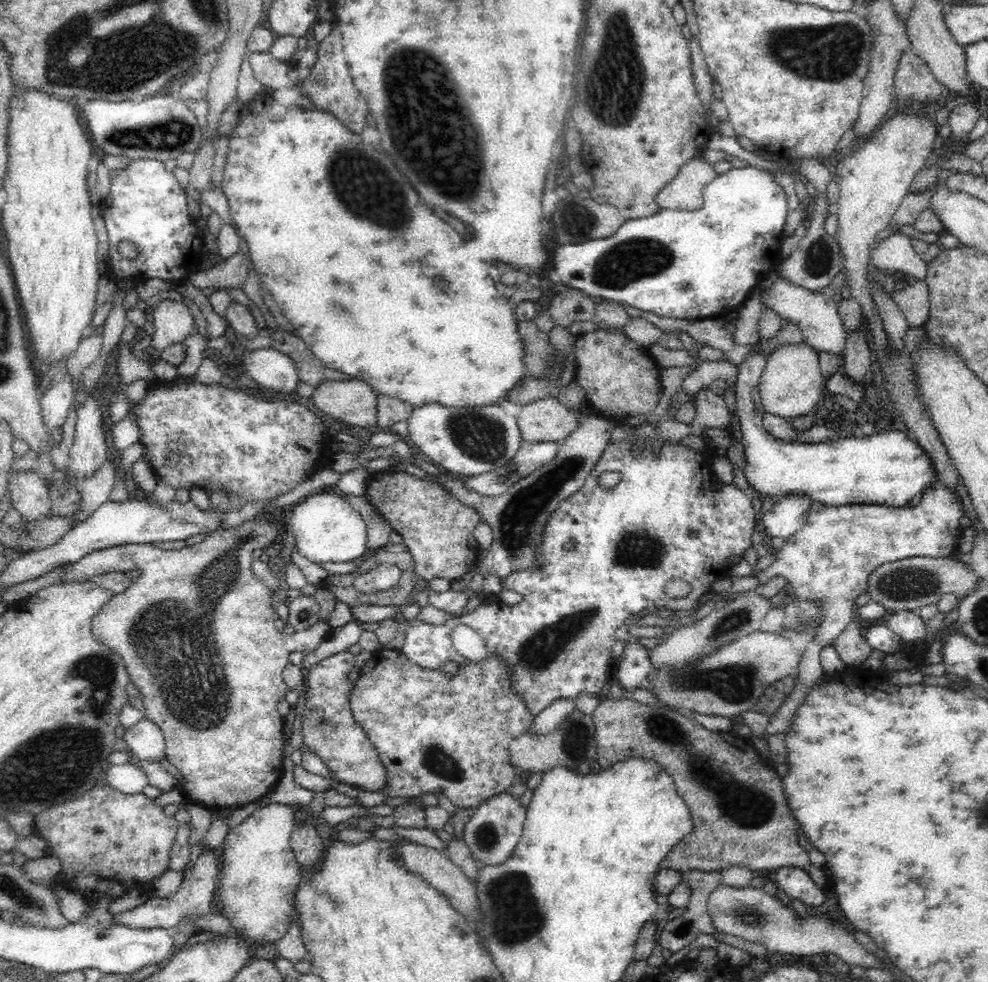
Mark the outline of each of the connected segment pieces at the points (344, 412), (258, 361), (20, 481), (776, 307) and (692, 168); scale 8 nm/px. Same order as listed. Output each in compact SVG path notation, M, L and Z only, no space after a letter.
M362 380L324 381L312 400L324 414L358 428L377 426L378 393Z
M272 347L246 353L242 368L254 382L277 392L296 391L300 381L299 371L293 360Z
M34 470L9 474L8 502L21 514L23 522L33 523L50 518L52 501L49 487Z
M778 279L772 283L770 288L761 291L761 303L764 310L772 310L780 316L784 322L790 322L801 331L805 345L809 345L816 352L826 352L840 357L842 354L847 334L842 327L837 305L828 298L824 299L816 291L808 291L804 287L794 286L788 279Z
M702 154L682 165L680 172L657 195L660 209L695 211L703 205L705 186L716 177L712 166L704 161Z

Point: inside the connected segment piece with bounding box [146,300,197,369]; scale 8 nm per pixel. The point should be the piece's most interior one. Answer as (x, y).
(173, 322)

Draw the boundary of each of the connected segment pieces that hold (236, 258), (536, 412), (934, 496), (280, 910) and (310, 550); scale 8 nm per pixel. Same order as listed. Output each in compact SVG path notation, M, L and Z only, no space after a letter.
M243 248L230 258L222 260L219 265L208 271L198 271L189 275L188 281L194 286L212 288L214 291L230 291L233 288L244 288L248 278L249 255Z
M551 395L545 399L526 403L517 412L521 441L527 444L561 443L577 427L581 411L568 411Z
M937 486L934 492L925 490L922 500L914 507L887 507L880 505L846 505L837 507L824 507L820 503L811 503L806 524L793 534L780 548L774 552L775 558L772 564L764 571L757 574L760 586L766 586L772 578L784 578L788 586L795 592L795 597L804 599L808 603L814 603L822 611L822 621L817 628L814 638L806 645L796 674L796 686L790 696L785 697L786 702L775 717L772 717L762 734L763 738L780 732L785 732L802 704L802 698L806 698L813 684L824 676L820 665L820 651L833 642L842 634L842 631L851 624L854 618L854 600L866 590L867 576L878 566L886 562L894 562L903 558L946 558L954 556L957 552L956 539L959 536L960 519L962 518L962 501L958 495L950 493L948 489Z
M274 804L256 810L224 836L219 888L221 914L229 919L234 932L256 945L274 946L290 931L291 921L300 920L295 910L295 892L304 875L295 867L291 848L291 836L300 821L291 807Z
M318 492L288 509L286 526L295 538L295 549L312 562L350 562L360 558L367 548L366 523L345 501L328 492Z

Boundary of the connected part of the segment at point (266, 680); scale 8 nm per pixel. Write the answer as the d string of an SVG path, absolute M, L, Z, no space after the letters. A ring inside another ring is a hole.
M276 511L274 514L266 516L255 516L253 520L249 520L242 524L242 526L236 529L229 530L216 530L211 535L207 536L203 541L194 544L193 546L183 547L179 550L163 550L155 548L152 544L135 544L110 547L104 550L91 552L77 560L72 567L67 570L62 578L61 582L68 583L68 580L80 580L80 578L92 578L92 576L98 576L98 574L125 572L126 570L140 569L141 574L135 580L132 580L127 590L124 590L121 594L116 594L106 604L100 606L100 610L94 614L92 618L92 637L100 643L100 645L118 653L122 657L122 665L126 669L128 675L128 682L131 682L138 688L138 692L142 694L142 702L144 705L145 718L156 723L160 730L163 732L165 738L165 758L173 764L182 776L182 781L178 782L176 787L184 791L183 797L186 803L194 802L197 805L206 807L211 812L216 810L225 809L230 806L236 810L239 807L254 803L255 800L259 800L264 796L272 792L274 784L279 782L281 778L283 766L282 766L282 753L283 746L286 743L284 739L284 722L280 716L278 703L285 698L286 687L284 687L284 681L282 681L282 671L289 663L289 654L294 651L301 653L309 653L315 648L320 646L320 643L330 634L332 626L329 625L328 620L318 620L316 624L310 626L304 632L297 633L293 639L286 639L283 633L280 633L275 625L274 621L277 618L276 607L272 602L272 591L268 589L265 582L262 582L250 569L250 563L252 562L252 552L254 549L264 548L269 550L272 545L272 540L276 537L281 529L283 529L283 523L281 523L281 512ZM202 612L202 644L186 644L192 640L192 634L194 630L198 628L198 620L200 616L194 616L194 614L200 614Z

